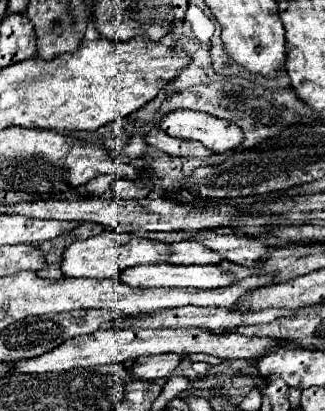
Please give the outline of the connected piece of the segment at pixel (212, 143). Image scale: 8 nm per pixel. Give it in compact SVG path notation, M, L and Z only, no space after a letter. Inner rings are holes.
M173 111L161 121L161 127L171 137L201 141L213 153L225 153L245 141L243 129L233 121L211 117L209 113L199 111Z

